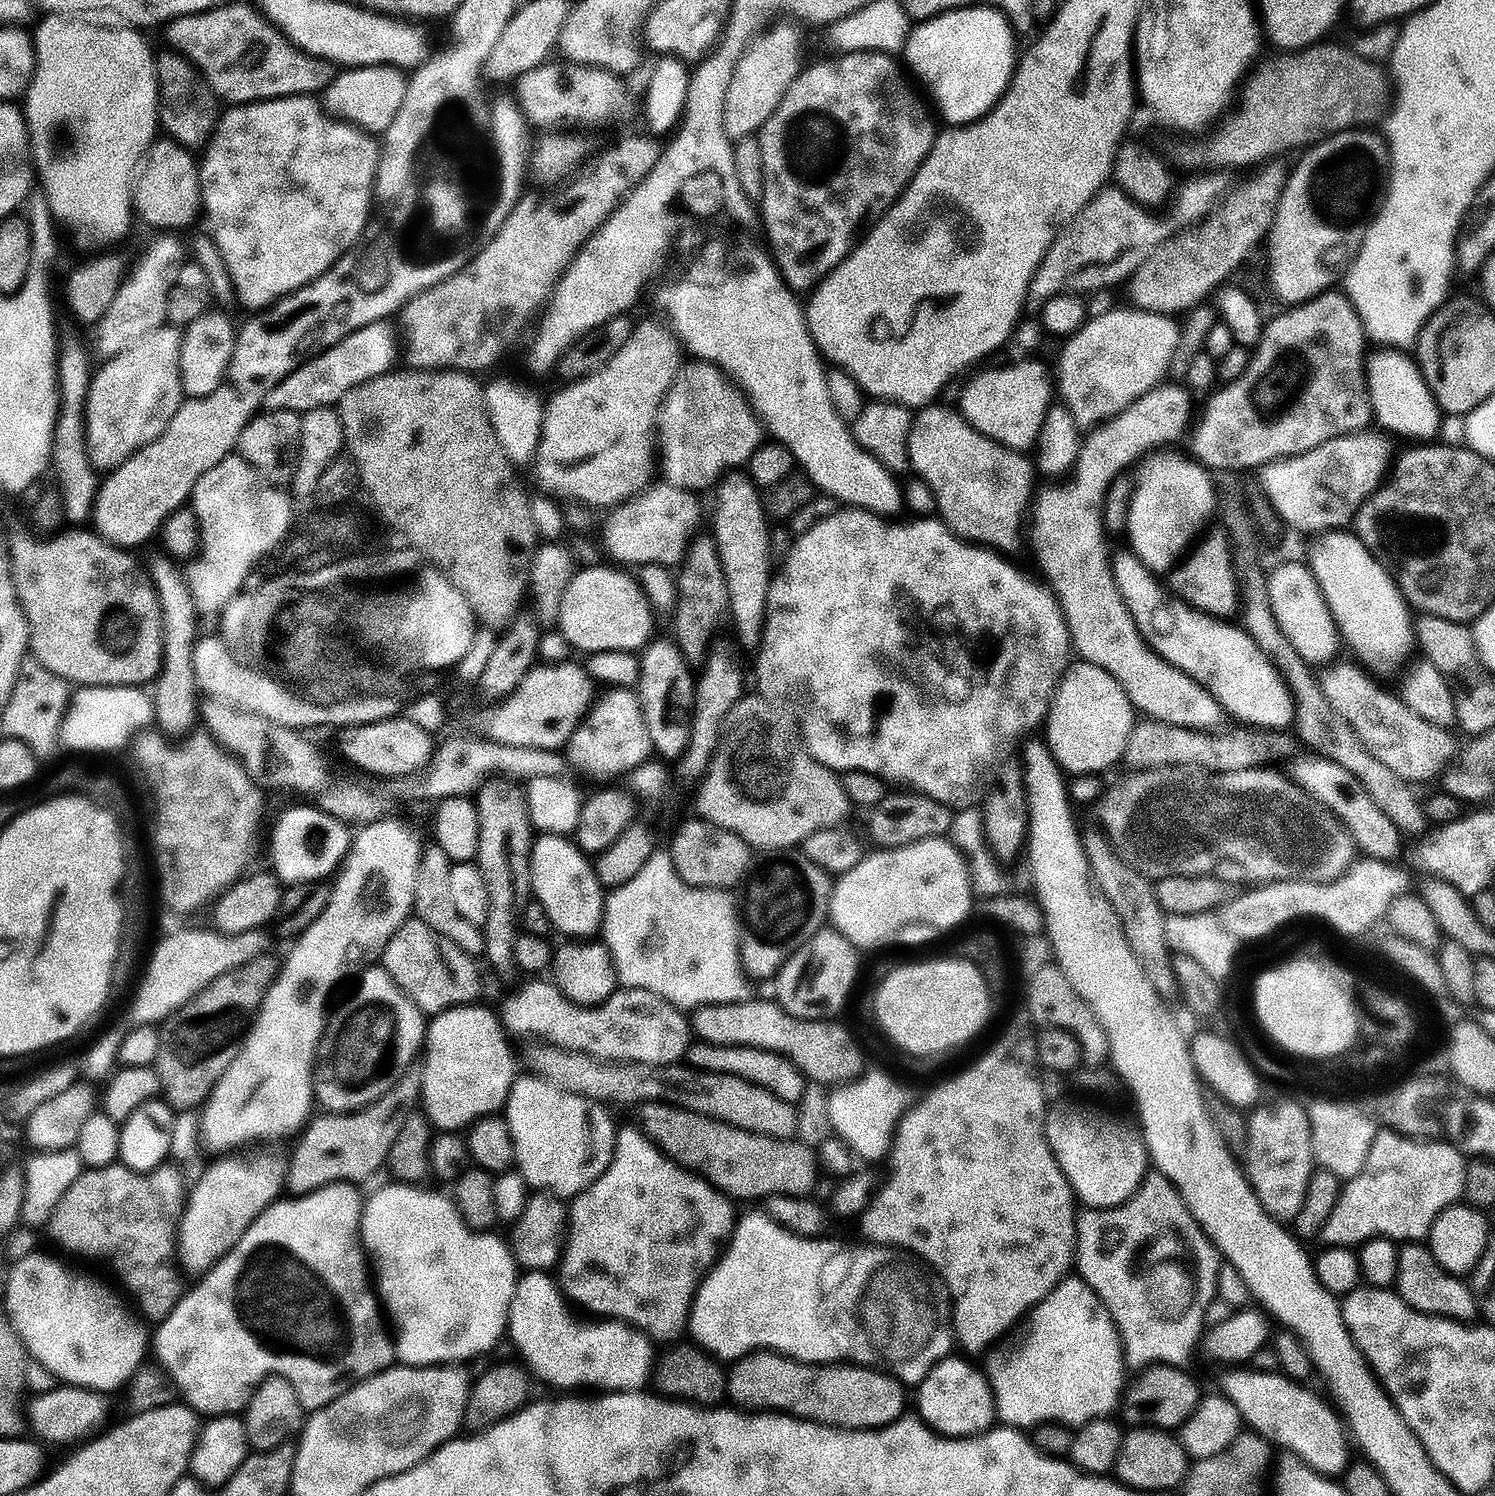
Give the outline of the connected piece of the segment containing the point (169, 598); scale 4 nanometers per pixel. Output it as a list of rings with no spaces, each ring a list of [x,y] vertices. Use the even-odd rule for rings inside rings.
[[[163,559],[154,561],[150,567],[150,579],[160,600],[160,614],[164,617],[164,662],[154,681],[156,689],[151,689],[150,695],[155,727],[169,738],[183,738],[198,724],[198,687],[193,664],[193,648],[198,639],[198,613],[192,595],[188,593],[188,585],[182,579],[181,569],[175,568],[171,559]]]

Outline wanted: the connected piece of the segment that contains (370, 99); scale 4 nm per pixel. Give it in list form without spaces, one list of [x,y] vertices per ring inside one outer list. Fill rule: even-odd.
[[[371,64],[365,68],[345,67],[337,71],[332,81],[324,87],[322,107],[329,116],[335,116],[345,124],[354,124],[369,134],[382,134],[398,113],[405,83],[405,73],[386,64]]]

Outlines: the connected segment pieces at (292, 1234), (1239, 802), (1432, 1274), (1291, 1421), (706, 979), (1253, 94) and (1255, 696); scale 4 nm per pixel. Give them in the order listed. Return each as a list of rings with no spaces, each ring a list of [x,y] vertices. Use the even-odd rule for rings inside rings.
[[[352,1182],[325,1184],[318,1190],[306,1193],[305,1196],[293,1195],[288,1198],[292,1200],[277,1199],[276,1203],[269,1206],[245,1230],[240,1241],[213,1268],[203,1273],[197,1279],[200,1281],[193,1288],[191,1285],[181,1295],[180,1301],[174,1306],[174,1310],[170,1310],[168,1317],[155,1325],[154,1352],[156,1348],[156,1356],[160,1359],[159,1367],[177,1389],[180,1387],[184,1391],[183,1403],[187,1404],[193,1412],[197,1414],[208,1412],[209,1417],[243,1413],[248,1399],[252,1396],[252,1389],[268,1376],[286,1378],[294,1386],[301,1409],[315,1410],[341,1396],[357,1380],[365,1380],[376,1372],[385,1372],[386,1369],[393,1367],[396,1360],[396,1346],[389,1329],[388,1332],[384,1329],[385,1317],[382,1315],[382,1304],[370,1279],[370,1268],[366,1263],[366,1253],[360,1238],[360,1216],[364,1213],[364,1200],[356,1188],[359,1187]]]
[[[1259,766],[1229,773],[1203,771],[1198,767],[1132,770],[1101,795],[1098,824],[1117,855],[1153,881],[1167,876],[1207,876],[1220,860],[1229,860],[1238,862],[1246,876],[1256,882],[1334,882],[1357,859],[1357,844],[1339,817],[1317,806],[1283,771],[1275,772],[1272,768],[1275,767]]]
[[[1404,1242],[1399,1245],[1399,1250],[1394,1290],[1411,1308],[1431,1316],[1445,1316],[1448,1320],[1472,1322],[1477,1319],[1476,1296],[1471,1287],[1461,1277],[1445,1272],[1427,1243]]]
[[[1236,1366],[1221,1378],[1220,1384],[1223,1395],[1234,1407],[1240,1411],[1241,1421],[1245,1425],[1248,1424],[1253,1433],[1264,1437],[1269,1445],[1276,1444],[1285,1453],[1302,1458],[1302,1462],[1306,1462],[1306,1466],[1310,1466],[1316,1472],[1321,1472],[1323,1476],[1329,1478],[1339,1477],[1348,1469],[1350,1457],[1348,1457],[1348,1444],[1350,1448],[1350,1440],[1346,1435],[1345,1425],[1342,1423],[1341,1417],[1338,1415],[1337,1409],[1333,1407],[1327,1399],[1323,1400],[1316,1392],[1304,1388],[1303,1383],[1297,1382],[1291,1376],[1281,1374],[1279,1371],[1259,1372],[1251,1366]]]
[[[658,850],[650,858],[650,862],[646,862],[646,866],[642,866],[642,870],[638,870],[638,874],[634,874],[634,878],[630,878],[630,882],[626,882],[626,886],[618,886],[607,893],[604,901],[602,940],[608,945],[612,961],[616,967],[617,981],[623,987],[641,988],[647,992],[653,992],[655,996],[669,1000],[681,1010],[695,1010],[702,1004],[731,1004],[732,1001],[743,1000],[749,995],[748,984],[750,985],[750,980],[744,975],[744,968],[740,964],[740,922],[737,897],[731,891],[722,888],[695,888],[690,886],[674,870],[674,862],[668,857],[667,851]]]
[[[1328,42],[1282,52],[1277,60],[1257,63],[1243,81],[1238,98],[1240,109],[1229,111],[1201,144],[1182,145],[1176,152],[1177,162],[1192,168],[1188,170],[1248,168],[1275,157],[1275,152],[1292,146],[1304,148],[1335,132],[1378,120],[1392,97],[1387,71],[1377,61],[1365,60],[1349,47],[1324,43]]]
[[[1125,550],[1111,557],[1114,582],[1122,601],[1133,616],[1140,637],[1167,664],[1182,670],[1223,706],[1234,721],[1253,729],[1284,730],[1296,719],[1296,701],[1279,670],[1245,632],[1224,618],[1199,612],[1158,581],[1157,573],[1146,567],[1135,552]]]

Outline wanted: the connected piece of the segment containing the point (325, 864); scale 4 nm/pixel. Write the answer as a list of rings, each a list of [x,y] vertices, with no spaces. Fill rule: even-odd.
[[[296,804],[286,809],[272,828],[272,841],[268,844],[271,871],[275,872],[284,886],[323,881],[344,863],[344,855],[352,844],[352,837],[349,825],[343,820],[323,812],[319,806],[312,805],[311,808],[308,804]]]

